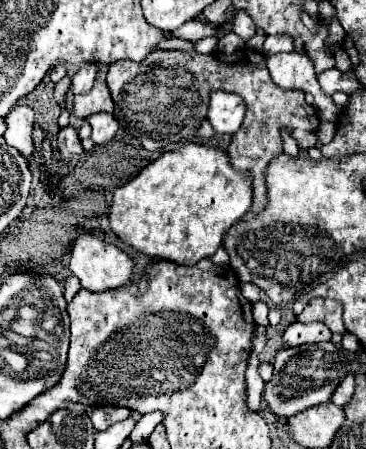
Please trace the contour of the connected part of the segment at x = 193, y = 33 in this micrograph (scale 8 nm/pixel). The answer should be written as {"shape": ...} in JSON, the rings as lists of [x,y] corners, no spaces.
{"shape":[[[196,18],[192,22],[186,22],[182,24],[178,30],[174,32],[164,32],[166,38],[182,38],[182,40],[200,40],[200,38],[206,38],[206,36],[216,36],[218,38],[218,28]]]}

